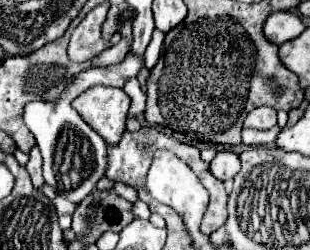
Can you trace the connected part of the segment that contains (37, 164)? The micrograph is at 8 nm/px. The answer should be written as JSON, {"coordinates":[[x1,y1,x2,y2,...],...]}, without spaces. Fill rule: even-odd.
{"coordinates":[[35,147,35,149,31,149,31,153,29,153,31,157,29,157,29,163,25,165,25,169,29,171,29,175,31,175,31,181,33,181,33,185,35,185,35,189,43,189,43,185,45,185,45,181,43,181,43,175,41,175,41,155,39,155,39,149]]}

